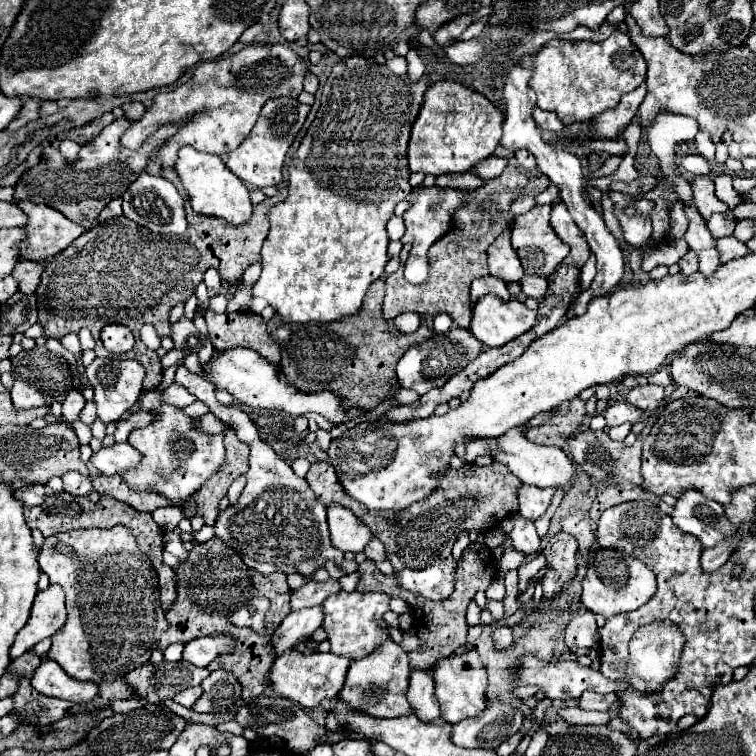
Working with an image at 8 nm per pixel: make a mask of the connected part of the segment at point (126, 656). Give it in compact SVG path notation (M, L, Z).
M118 524L108 530L88 528L54 534L44 540L38 564L40 570L48 574L50 584L58 584L66 592L68 620L52 636L52 648L48 652L48 658L56 660L70 678L96 684L114 682L124 678L124 674L132 672L132 668L136 670L150 660L152 650L158 648L162 632L168 630L168 620L160 606L156 570L150 558L142 550L138 550L136 540L126 526Z

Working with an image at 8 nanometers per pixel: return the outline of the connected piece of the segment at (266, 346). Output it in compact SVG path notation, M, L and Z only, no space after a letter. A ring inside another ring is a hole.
M206 310L204 316L214 348L234 348L234 346L252 348L264 358L268 358L268 362L278 366L280 346L268 336L266 322L262 320L262 316L250 310L224 314Z

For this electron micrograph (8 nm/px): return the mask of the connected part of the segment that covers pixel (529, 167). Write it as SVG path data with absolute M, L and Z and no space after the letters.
M516 150L516 160L518 160L520 168L522 168L526 174L534 174L534 172L538 170L536 158L534 158L528 150Z

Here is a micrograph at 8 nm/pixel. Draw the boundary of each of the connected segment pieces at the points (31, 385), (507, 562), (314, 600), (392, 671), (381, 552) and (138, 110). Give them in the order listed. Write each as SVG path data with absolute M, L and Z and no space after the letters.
M36 346L34 350L22 350L18 356L12 358L12 376L14 376L14 386L10 390L12 402L16 410L26 410L26 408L36 408L36 406L50 406L54 400L62 402L64 394L72 390L72 374L68 368L68 362L54 352L46 350L44 346Z
M506 536L506 540L502 542L502 558L498 560L498 566L504 570L516 570L520 568L520 564L526 560L524 554L518 554L510 542L510 538Z
M328 580L328 582L310 582L310 584L304 584L302 588L292 590L290 608L292 608L292 610L300 610L300 608L320 606L328 594L338 592L338 590L340 590L338 580Z
M386 640L378 650L368 654L368 658L362 658L350 664L344 688L340 690L338 698L348 702L352 708L362 710L374 718L410 716L414 714L414 710L406 698L408 680L410 680L408 654L396 642Z
M372 538L372 542L366 546L364 554L366 554L368 560L374 560L374 562L382 562L382 560L386 560L384 544L382 544L378 538Z
M128 102L128 104L122 106L122 110L124 110L124 118L130 120L130 122L134 122L134 120L138 120L144 114L146 108L140 102Z

